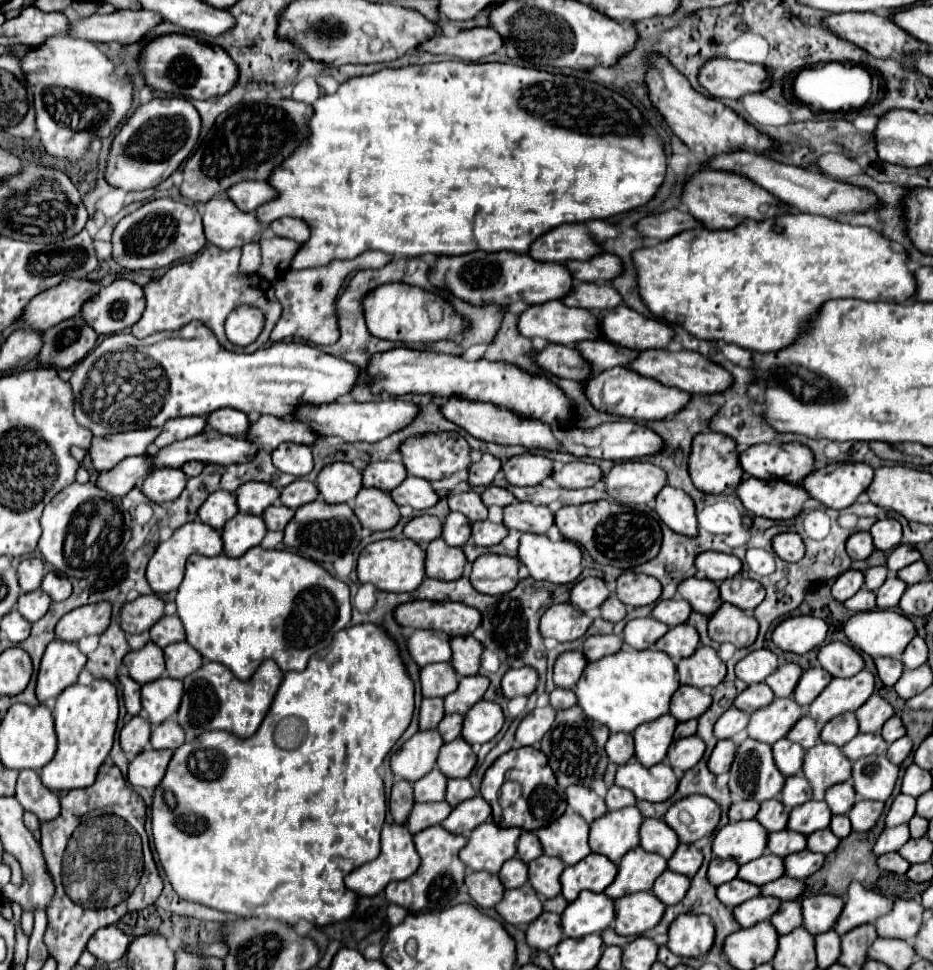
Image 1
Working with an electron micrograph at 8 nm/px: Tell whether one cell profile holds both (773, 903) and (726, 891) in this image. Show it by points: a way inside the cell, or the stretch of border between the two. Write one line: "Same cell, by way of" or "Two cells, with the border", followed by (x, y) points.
Two cells, with the border (731, 909), (739, 906), (742, 902), (747, 902), (750, 898), (761, 895)

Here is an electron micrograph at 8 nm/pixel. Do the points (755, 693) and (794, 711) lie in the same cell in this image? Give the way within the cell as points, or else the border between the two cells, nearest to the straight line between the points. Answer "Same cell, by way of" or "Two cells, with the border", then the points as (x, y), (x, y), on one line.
Two cells, with the border (749, 715), (752, 714), (754, 710), (760, 709), (762, 706), (767, 706), (768, 704), (770, 704), (770, 702), (773, 702), (773, 699), (775, 697)

